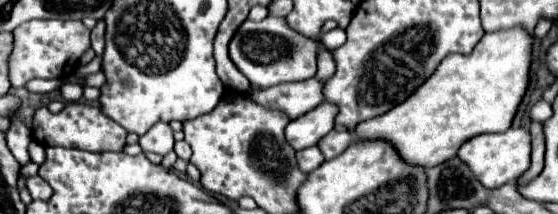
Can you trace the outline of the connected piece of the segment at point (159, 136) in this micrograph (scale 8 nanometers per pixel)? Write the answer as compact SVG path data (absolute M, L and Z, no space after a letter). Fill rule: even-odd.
M154 124L154 128L150 128L142 138L140 138L140 146L144 152L156 152L160 156L166 156L168 152L174 150L174 136L172 136L172 128L168 124Z

